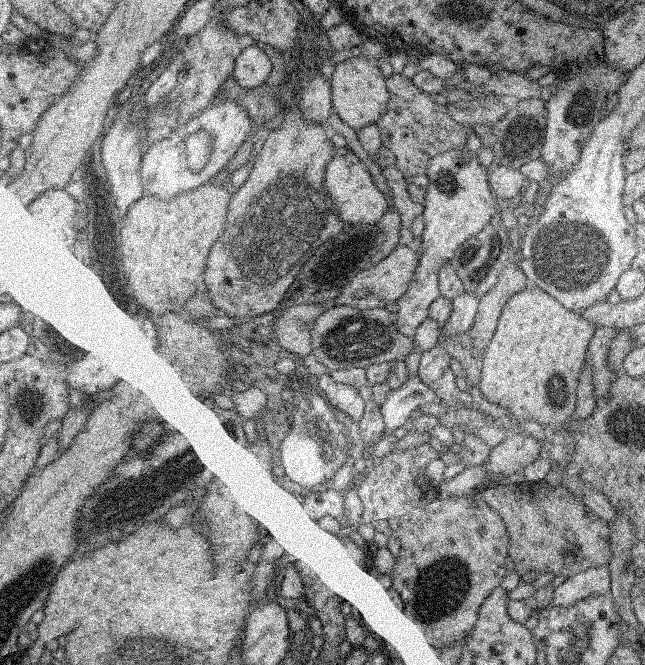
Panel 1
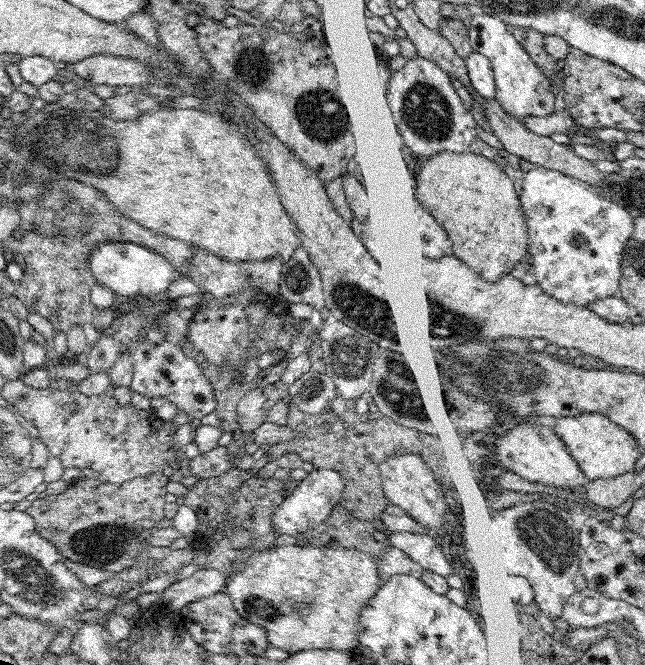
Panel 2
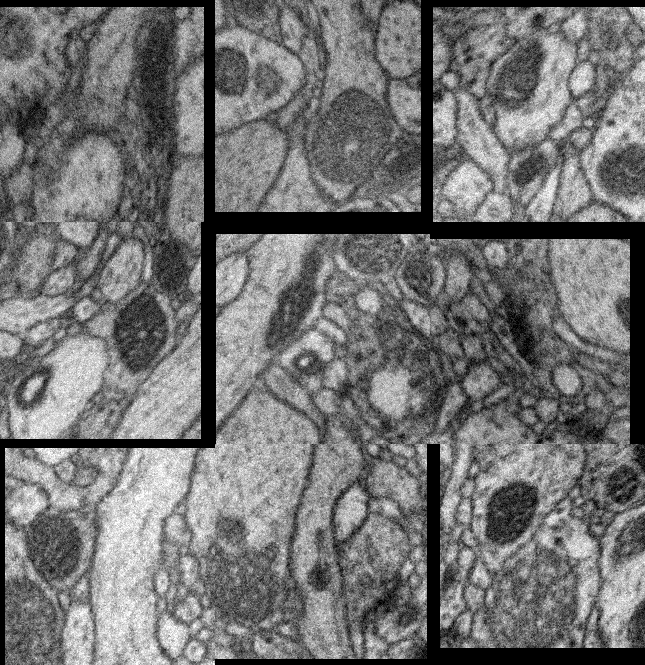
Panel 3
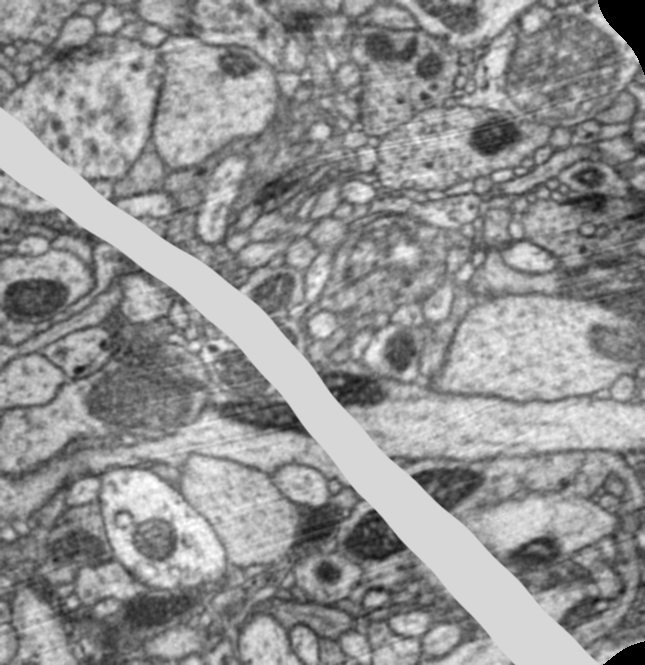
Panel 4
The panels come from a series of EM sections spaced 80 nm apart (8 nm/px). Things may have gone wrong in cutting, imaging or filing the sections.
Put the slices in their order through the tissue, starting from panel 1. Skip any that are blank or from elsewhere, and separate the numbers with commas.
1, 3, 4, 2

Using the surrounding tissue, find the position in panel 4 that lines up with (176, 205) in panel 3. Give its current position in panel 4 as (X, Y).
(257, 548)

